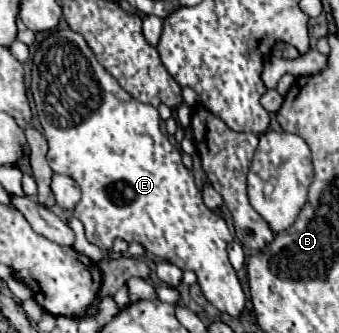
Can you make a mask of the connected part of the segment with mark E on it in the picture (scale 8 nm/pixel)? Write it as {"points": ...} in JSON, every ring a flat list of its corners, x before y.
{"points":[[71,28,53,30,37,46,31,68,31,94,49,144,47,160,51,170,73,178,83,192,73,216,83,222,87,240,105,254,111,250,115,238,123,238,125,242,135,240,153,256,167,260,181,270,195,272,203,296,217,310,239,316,245,306,245,294,227,258,227,246,233,242,233,236,225,220,203,204,203,194,195,186,193,172,183,166,179,150,161,132,157,108,127,94,97,62,85,38]]}

